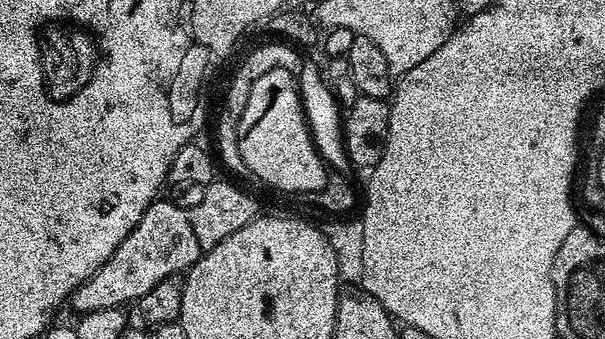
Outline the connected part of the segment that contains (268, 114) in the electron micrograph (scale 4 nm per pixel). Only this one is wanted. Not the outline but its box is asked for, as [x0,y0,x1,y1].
[237,70,324,194]

